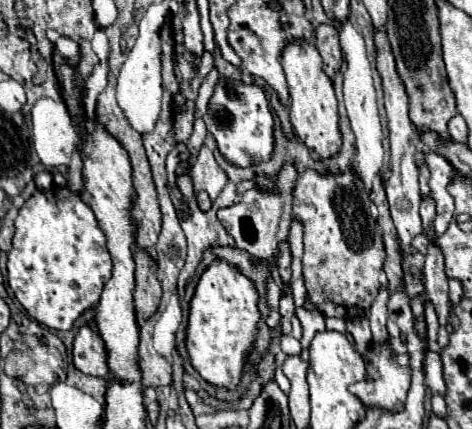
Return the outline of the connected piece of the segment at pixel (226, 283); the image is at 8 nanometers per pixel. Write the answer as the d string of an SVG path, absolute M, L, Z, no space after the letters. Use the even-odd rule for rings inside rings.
M214 259L202 273L194 297L190 301L186 325L186 351L192 367L200 377L228 391L236 391L242 383L248 355L254 351L258 337L258 291L256 283L224 259Z

